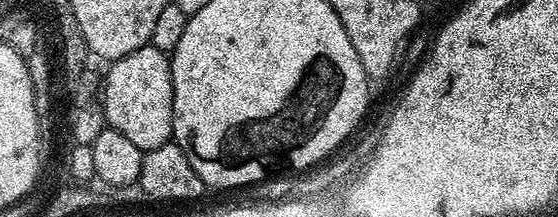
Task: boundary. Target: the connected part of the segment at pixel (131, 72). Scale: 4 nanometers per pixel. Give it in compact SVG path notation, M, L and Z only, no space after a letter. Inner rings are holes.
M149 46L134 50L134 54L126 54L120 60L111 61L107 68L108 77L105 75L102 80L102 107L107 127L118 130L118 134L123 134L129 142L134 142L134 146L138 146L143 153L169 143L172 140L174 106L171 59L162 50Z

